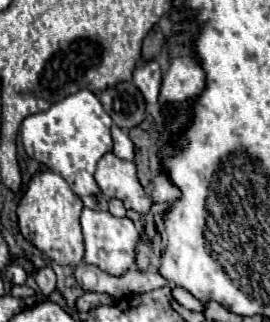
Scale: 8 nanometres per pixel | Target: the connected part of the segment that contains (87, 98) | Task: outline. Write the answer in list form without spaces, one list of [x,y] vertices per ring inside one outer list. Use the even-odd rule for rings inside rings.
[[[78,90],[76,94],[52,104],[46,112],[30,114],[28,118],[24,118],[20,136],[24,150],[30,158],[46,164],[52,172],[62,174],[62,178],[72,186],[78,196],[86,196],[100,192],[94,180],[94,172],[98,160],[112,150],[110,126],[112,120],[102,110],[98,96],[90,90]]]

